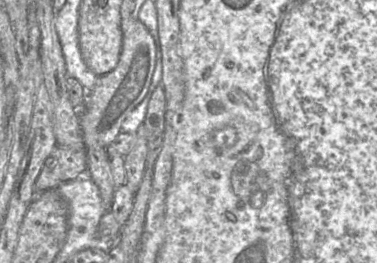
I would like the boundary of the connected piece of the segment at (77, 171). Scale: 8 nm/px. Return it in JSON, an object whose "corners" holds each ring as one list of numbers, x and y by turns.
{"corners":[[56,146,35,182,35,192,57,189,61,184,80,177,88,177,86,149]]}

